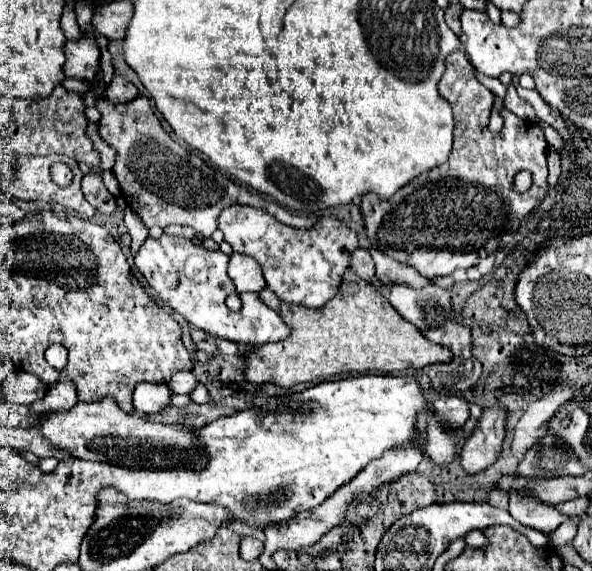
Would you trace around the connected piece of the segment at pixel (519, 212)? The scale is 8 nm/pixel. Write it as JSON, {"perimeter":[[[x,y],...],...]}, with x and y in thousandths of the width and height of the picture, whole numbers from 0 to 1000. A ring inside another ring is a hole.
{"perimeter":[[[777,89],[760,93],[750,110],[753,124],[740,145],[740,163],[760,180],[767,194],[767,254],[760,264],[760,278],[743,292],[733,292],[699,310],[689,324],[672,331],[672,338],[666,338],[655,352],[642,349],[635,338],[615,338],[608,359],[625,433],[659,447],[672,461],[699,468],[709,482],[723,489],[760,482],[770,471],[794,471],[807,464],[811,454],[838,443],[845,436],[848,415],[872,408],[878,387],[912,359],[912,352],[922,345],[929,331],[922,317],[926,250],[919,243],[916,226],[905,215],[885,212],[865,194],[851,191],[851,222],[845,233],[831,233],[824,226],[824,212],[834,184],[834,166],[804,142],[794,107]],[[882,296],[892,296],[905,313],[889,338],[868,335],[868,306]]]}

